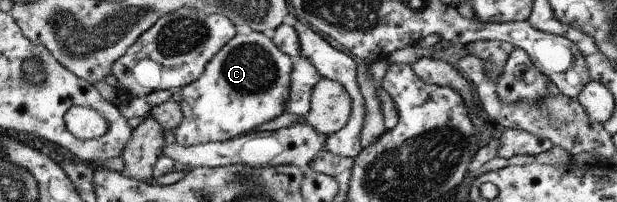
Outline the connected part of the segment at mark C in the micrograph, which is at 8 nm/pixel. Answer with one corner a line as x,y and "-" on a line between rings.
253,31
247,36
237,34
213,56
198,80
179,90
183,95
183,100
179,103
182,120
174,130
176,142
185,147
216,141
226,142
251,133
262,124
283,115
290,98
292,71
291,58
277,48
269,34
258,31

